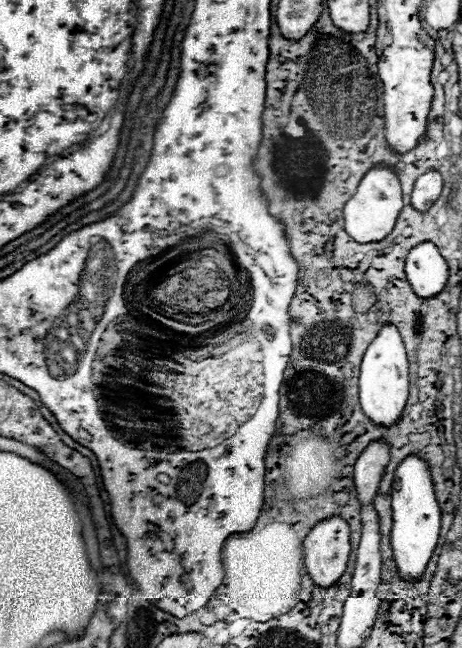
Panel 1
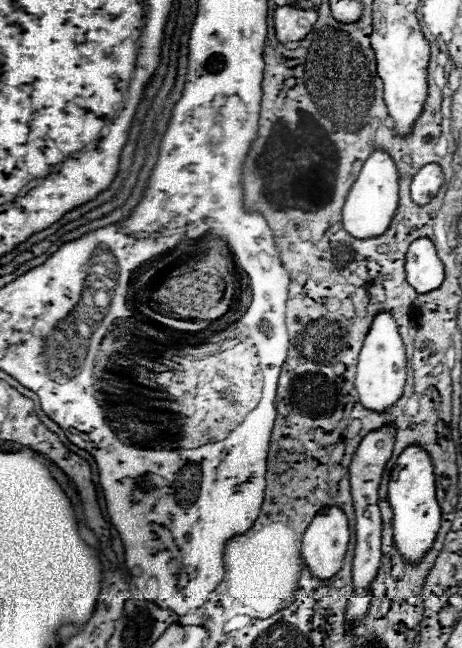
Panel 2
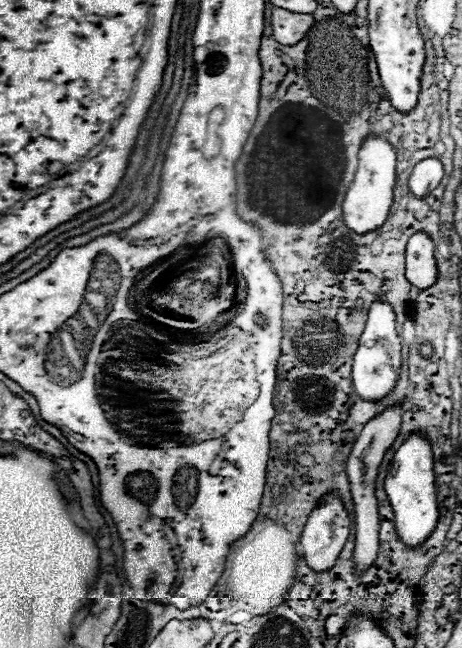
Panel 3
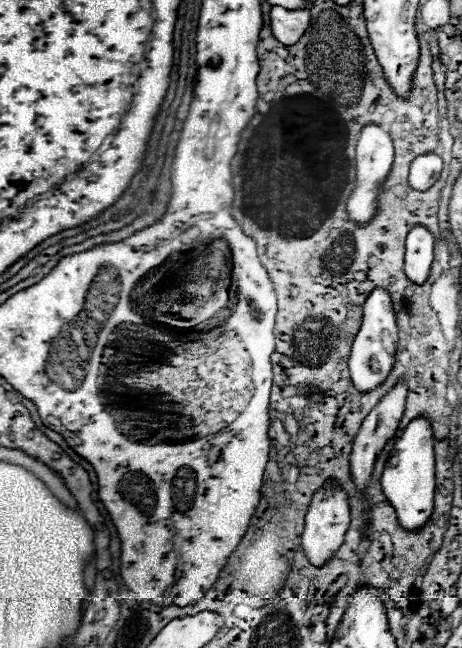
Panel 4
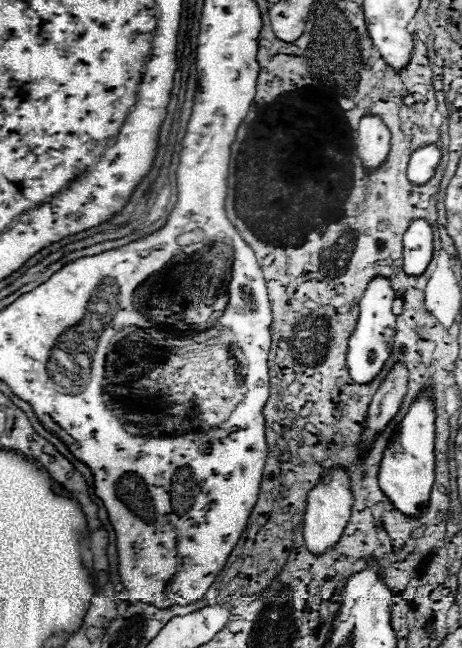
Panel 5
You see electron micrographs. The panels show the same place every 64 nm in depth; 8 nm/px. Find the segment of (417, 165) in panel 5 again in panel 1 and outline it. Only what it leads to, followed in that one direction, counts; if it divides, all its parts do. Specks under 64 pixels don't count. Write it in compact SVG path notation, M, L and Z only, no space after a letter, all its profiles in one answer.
M428 170L414 182L412 206L420 212L428 210L442 192L442 174L438 170Z

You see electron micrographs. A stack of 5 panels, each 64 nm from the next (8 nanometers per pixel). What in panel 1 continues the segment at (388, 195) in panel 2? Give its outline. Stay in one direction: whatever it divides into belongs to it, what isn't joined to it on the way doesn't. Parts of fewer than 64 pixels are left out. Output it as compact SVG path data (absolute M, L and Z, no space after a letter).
M384 164L374 166L364 174L356 192L344 206L344 230L356 242L364 242L364 244L378 242L392 232L400 210L402 210L402 192L400 192L400 182L396 172Z

